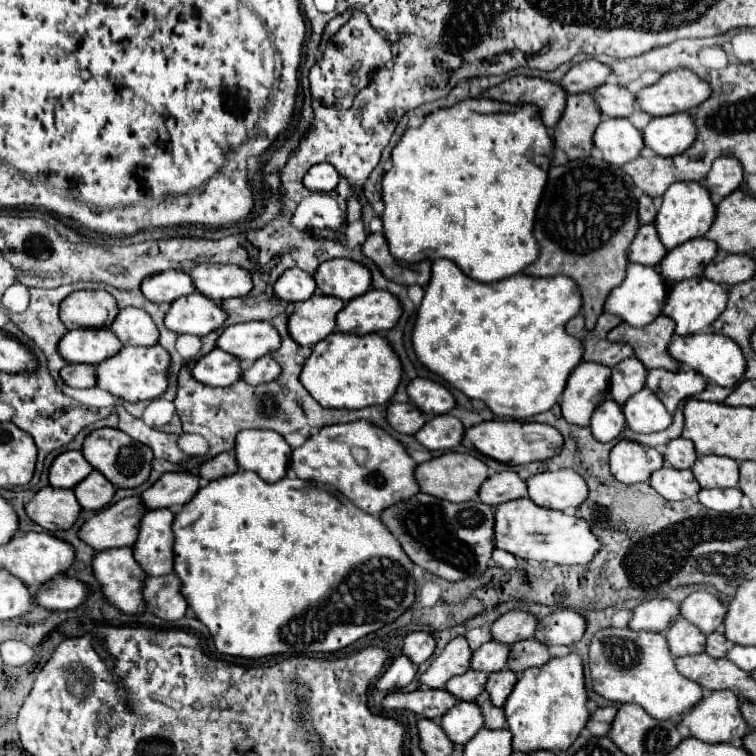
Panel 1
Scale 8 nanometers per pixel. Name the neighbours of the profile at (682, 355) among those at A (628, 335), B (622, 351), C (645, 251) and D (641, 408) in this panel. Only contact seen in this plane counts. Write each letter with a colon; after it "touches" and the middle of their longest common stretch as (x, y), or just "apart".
A: touches (671, 355)
B: apart
C: apart
D: apart

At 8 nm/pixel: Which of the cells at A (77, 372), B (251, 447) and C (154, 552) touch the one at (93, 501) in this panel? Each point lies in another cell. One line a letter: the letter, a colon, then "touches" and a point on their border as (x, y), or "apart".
A: apart
B: apart
C: apart

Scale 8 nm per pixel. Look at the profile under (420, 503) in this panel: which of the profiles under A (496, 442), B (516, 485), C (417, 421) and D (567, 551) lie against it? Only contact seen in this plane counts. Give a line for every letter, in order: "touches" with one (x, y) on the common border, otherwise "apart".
A: apart
B: touches (484, 502)
C: apart
D: touches (493, 530)

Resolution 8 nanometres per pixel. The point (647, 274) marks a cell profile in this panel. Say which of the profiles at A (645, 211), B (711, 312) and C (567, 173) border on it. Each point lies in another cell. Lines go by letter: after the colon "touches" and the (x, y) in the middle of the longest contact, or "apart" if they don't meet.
A: apart
B: touches (667, 299)
C: touches (616, 286)

